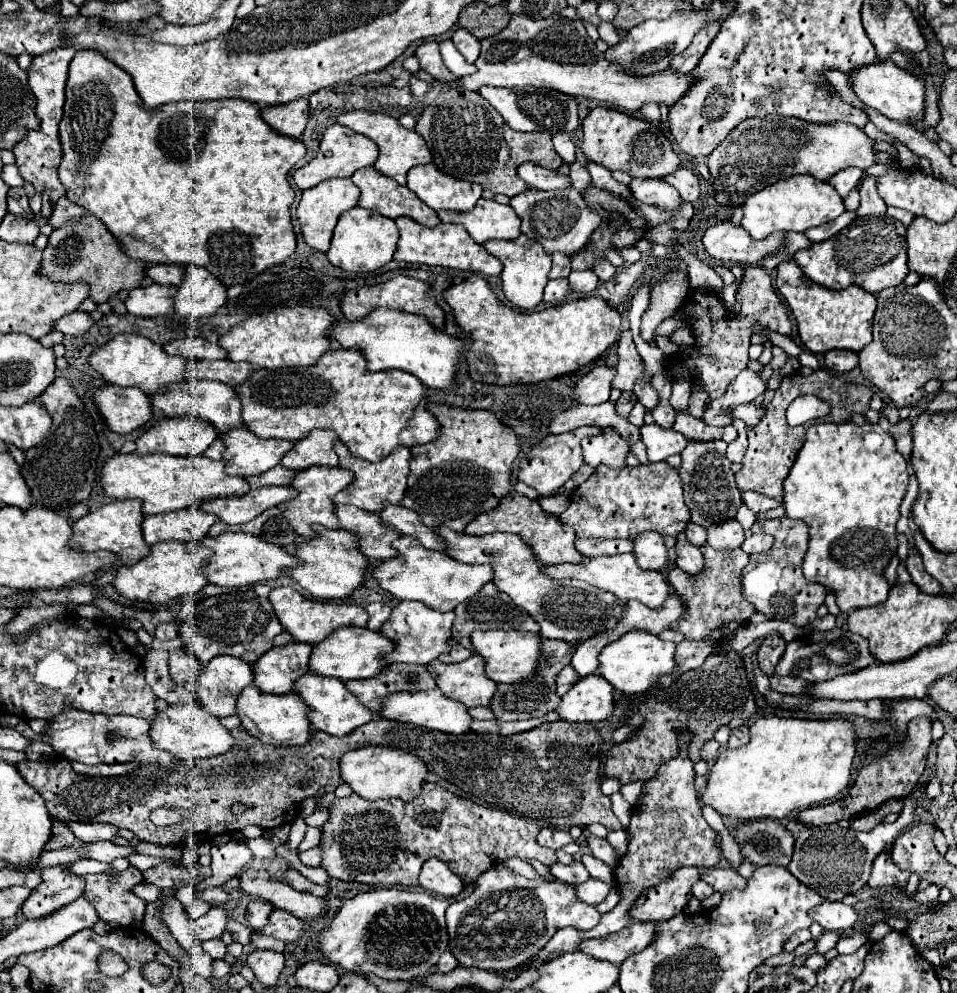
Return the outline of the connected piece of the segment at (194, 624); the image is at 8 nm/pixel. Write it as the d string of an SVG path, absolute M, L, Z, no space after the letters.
M237 590L199 602L195 612L181 624L179 632L183 644L187 644L187 648L191 648L205 666L213 656L219 654L243 654L243 660L253 664L273 646L273 638L281 634L283 628L267 598L257 596L253 590Z

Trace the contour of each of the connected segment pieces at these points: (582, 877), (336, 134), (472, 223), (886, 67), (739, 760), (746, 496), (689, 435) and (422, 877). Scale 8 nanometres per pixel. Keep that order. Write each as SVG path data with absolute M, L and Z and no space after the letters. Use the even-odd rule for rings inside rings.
M573 862L573 864L551 864L549 866L549 872L557 878L557 880L563 880L563 882L585 882L589 878L589 872L585 870L585 866L581 862Z
M333 124L325 130L317 156L309 164L305 164L303 168L297 168L293 172L293 180L301 190L307 190L307 188L313 188L319 182L329 180L329 178L351 178L355 170L373 166L377 156L379 156L379 150L377 150L377 144L373 140L369 140L363 134L351 132L349 128L345 128L341 124Z
M481 198L477 206L469 212L437 212L441 222L461 224L471 234L477 244L487 240L513 240L521 234L521 220L509 204L499 204L495 200Z
M891 60L873 62L867 66L855 68L853 72L849 72L849 86L865 106L879 110L883 116L887 116L895 122L913 124L913 120L917 120L919 114L923 112L923 90L925 90L925 86L923 86L921 78L915 78L913 74L905 74Z
M763 716L751 726L751 740L735 750L723 748L709 770L707 786L701 794L703 804L713 806L721 816L735 820L773 818L783 820L795 810L831 802L849 784L851 764L855 758L855 730L847 720L799 720Z
M743 492L743 504L753 512L761 512L761 510L777 508L779 500L767 498L765 494L757 494L757 492Z
M689 412L679 414L673 430L681 432L687 440L697 440L697 442L709 442L709 440L724 440L727 443L737 438L737 430L733 425L725 427L707 426L703 420L695 420ZM729 434L729 436L727 436Z
M431 858L423 864L419 874L419 886L443 898L453 898L463 890L463 882L459 880L459 876L453 874L449 866L437 858Z

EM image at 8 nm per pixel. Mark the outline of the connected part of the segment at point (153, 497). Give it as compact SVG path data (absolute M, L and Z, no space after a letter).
M115 454L105 460L101 468L101 488L105 496L115 500L141 500L143 502L143 514L163 514L173 512L189 506L201 506L205 500L217 498L217 496L233 496L233 494L245 494L249 492L249 484L245 478L233 478L225 474L225 464L209 460L205 456L165 456L165 454Z

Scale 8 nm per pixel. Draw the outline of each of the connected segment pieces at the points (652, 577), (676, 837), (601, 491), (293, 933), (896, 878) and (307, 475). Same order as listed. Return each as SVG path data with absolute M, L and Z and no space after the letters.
M617 554L617 556L597 556L597 558L585 558L579 564L563 564L563 566L541 566L541 572L549 578L575 578L583 580L591 586L597 586L599 590L611 592L621 600L639 600L647 604L649 608L661 608L661 604L669 598L671 588L667 578L661 572L653 570L641 570L637 568L637 562L633 560L633 554Z
M689 730L679 732L677 744L679 744L679 754L663 762L657 770L657 776L653 776L645 786L639 802L633 806L631 812L631 824L627 828L629 836L629 848L623 858L619 858L617 868L615 868L615 878L617 878L617 890L621 892L619 904L609 910L607 914L601 916L601 922L587 932L577 932L571 934L571 928L561 928L545 948L537 954L543 962L549 962L565 952L575 952L581 940L587 938L605 938L613 932L619 932L621 928L631 924L629 918L629 908L633 902L645 892L645 888L659 884L667 876L671 876L675 870L683 866L695 866L695 868L713 868L721 860L721 848L717 840L717 832L705 822L701 814L701 802L697 798L697 790L693 786L695 772L693 772L693 762L689 758L689 742L693 740L693 734Z
M667 462L623 468L621 472L613 468L597 468L579 488L575 488L569 508L559 516L563 524L573 526L577 538L627 538L633 540L639 532L653 530L661 536L677 536L689 524L689 508L683 502L683 486L679 470Z
M273 910L269 922L259 930L265 936L273 936L281 942L295 942L303 932L303 922L287 910Z
M893 843L888 844L871 866L871 878L869 886L871 888L881 888L881 886L905 886L911 872L909 870L899 870L891 859L891 848Z
M313 466L313 468L305 468L301 472L297 472L297 476L291 482L291 488L297 490L297 498L279 504L277 508L281 508L283 518L289 522L289 526L293 528L293 532L297 532L299 536L317 536L311 530L311 524L321 524L325 528L337 528L337 516L333 516L333 502L331 498L341 492L343 488L347 488L347 484L353 482L353 474L349 470L343 468L333 468L333 466Z

